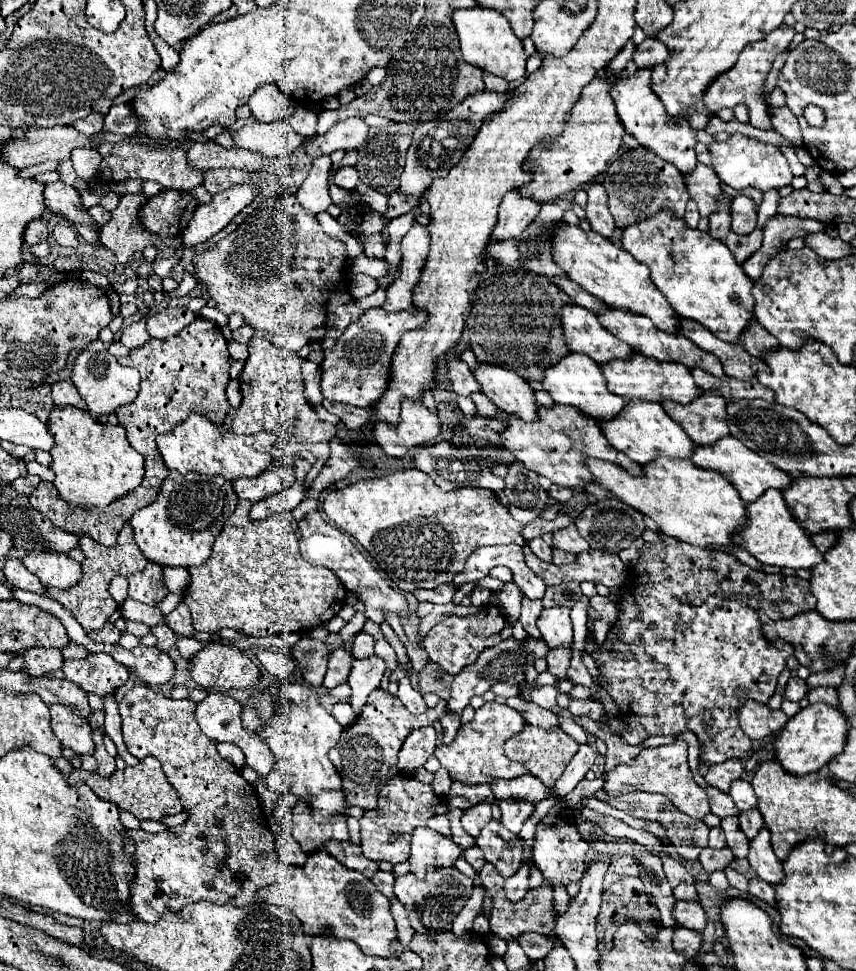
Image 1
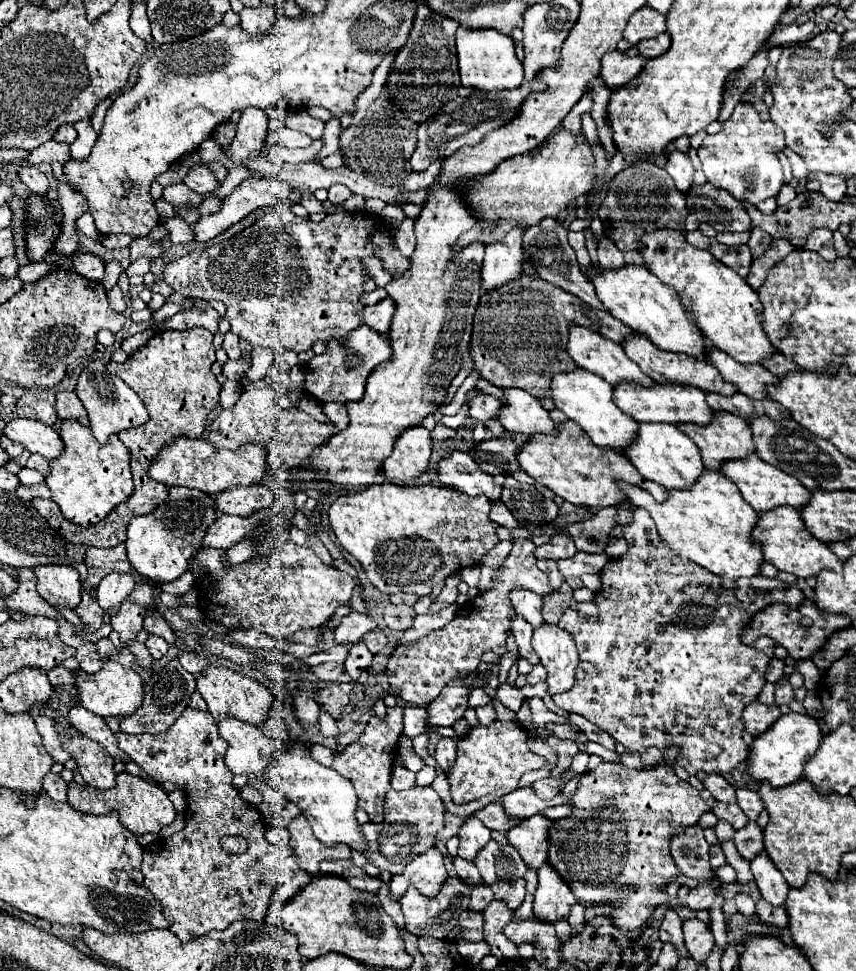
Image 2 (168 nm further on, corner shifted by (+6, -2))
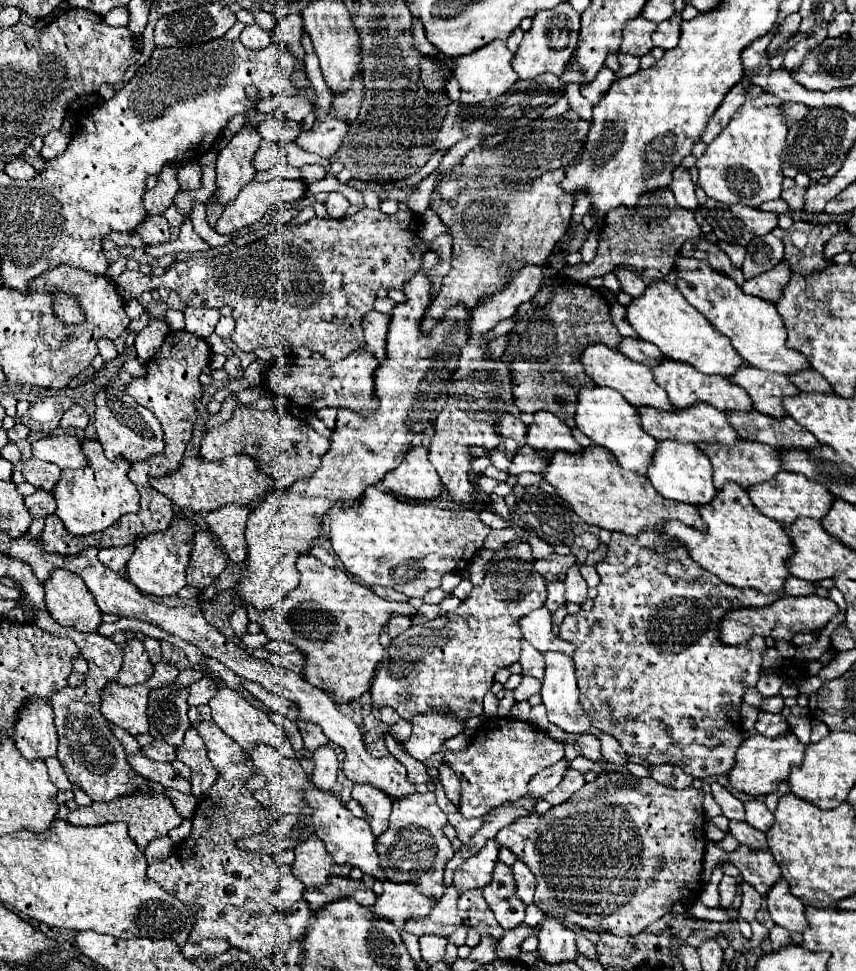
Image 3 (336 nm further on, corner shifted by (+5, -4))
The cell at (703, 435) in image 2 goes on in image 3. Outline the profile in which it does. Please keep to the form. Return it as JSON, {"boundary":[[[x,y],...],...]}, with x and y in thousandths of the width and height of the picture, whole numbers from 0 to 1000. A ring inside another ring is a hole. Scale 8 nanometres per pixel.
{"boundary":[[[862,454],[855,462],[841,458],[841,456],[820,456],[815,458],[829,473],[832,481],[834,481],[834,502],[841,506],[846,502],[848,495],[857,495],[864,502],[874,504],[881,502],[886,497],[900,495],[904,493],[904,489],[909,489],[911,481],[911,464],[893,458],[893,456],[879,456],[879,454]]]}

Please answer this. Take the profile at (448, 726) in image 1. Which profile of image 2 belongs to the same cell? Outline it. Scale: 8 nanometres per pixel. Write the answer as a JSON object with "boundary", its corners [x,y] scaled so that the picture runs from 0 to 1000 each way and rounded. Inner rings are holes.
{"boundary":[[[515,759],[508,769],[508,784],[513,790],[518,790],[520,796],[525,794],[525,790],[532,784],[532,767],[534,767],[534,763],[529,759]]]}

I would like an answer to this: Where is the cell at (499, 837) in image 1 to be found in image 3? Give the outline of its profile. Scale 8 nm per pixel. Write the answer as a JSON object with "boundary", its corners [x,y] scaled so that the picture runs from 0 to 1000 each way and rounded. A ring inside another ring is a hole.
{"boundary":[[[589,889],[579,891],[575,909],[570,913],[565,913],[565,926],[589,959],[596,959],[596,957],[612,951],[612,936],[614,934],[603,924],[598,895],[591,893]]]}

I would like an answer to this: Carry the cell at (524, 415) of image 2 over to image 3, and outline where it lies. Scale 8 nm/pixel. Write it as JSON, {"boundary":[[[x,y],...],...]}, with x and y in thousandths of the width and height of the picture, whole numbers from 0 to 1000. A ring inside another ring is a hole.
{"boundary":[[[631,423],[624,427],[624,438],[617,440],[614,458],[624,460],[626,464],[661,464],[661,467],[680,467],[682,460],[673,456],[668,450],[668,442],[657,436],[650,427],[640,423]]]}

